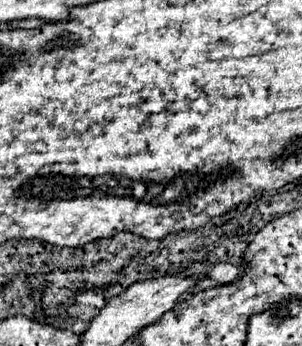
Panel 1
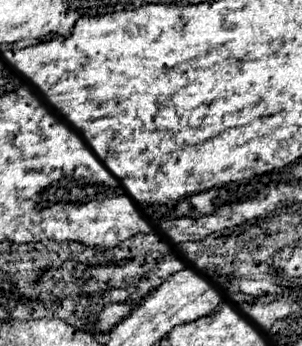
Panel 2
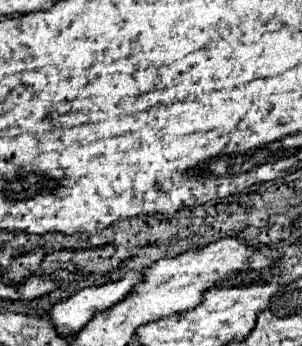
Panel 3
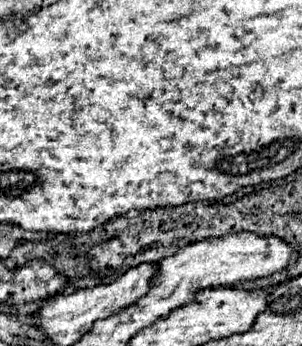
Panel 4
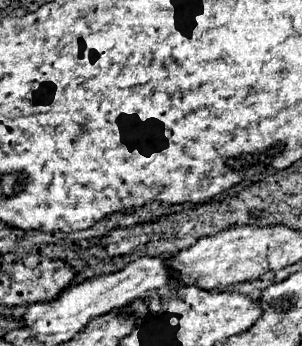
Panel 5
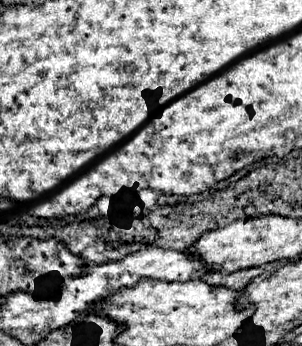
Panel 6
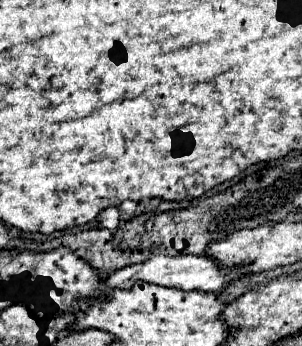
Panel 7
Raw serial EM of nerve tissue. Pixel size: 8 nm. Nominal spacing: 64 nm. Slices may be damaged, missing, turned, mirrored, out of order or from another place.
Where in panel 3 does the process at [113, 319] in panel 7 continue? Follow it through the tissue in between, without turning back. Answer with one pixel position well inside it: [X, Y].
[228, 314]

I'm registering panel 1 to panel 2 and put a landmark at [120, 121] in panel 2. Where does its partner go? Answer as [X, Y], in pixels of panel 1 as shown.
[99, 106]

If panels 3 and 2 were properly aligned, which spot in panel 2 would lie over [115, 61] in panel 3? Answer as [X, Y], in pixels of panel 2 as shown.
[118, 84]

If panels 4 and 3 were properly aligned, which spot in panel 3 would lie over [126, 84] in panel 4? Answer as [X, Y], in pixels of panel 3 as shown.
[125, 84]

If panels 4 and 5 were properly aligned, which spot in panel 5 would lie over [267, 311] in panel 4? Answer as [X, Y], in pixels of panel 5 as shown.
[266, 311]

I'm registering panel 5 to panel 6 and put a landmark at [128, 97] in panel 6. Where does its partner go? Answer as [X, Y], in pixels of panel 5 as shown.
[119, 88]

